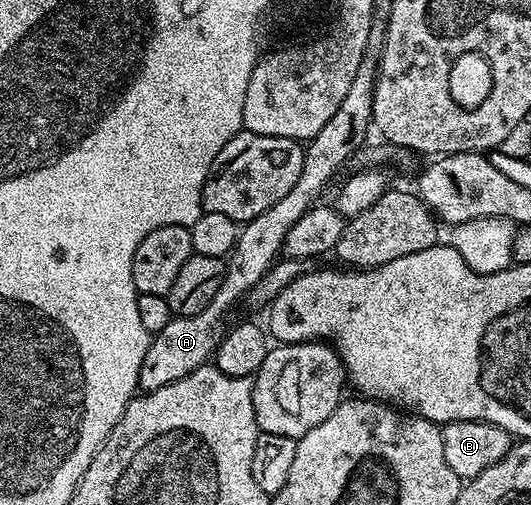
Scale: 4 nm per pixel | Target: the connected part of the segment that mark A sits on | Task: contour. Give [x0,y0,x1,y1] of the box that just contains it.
[138,19,386,393]

